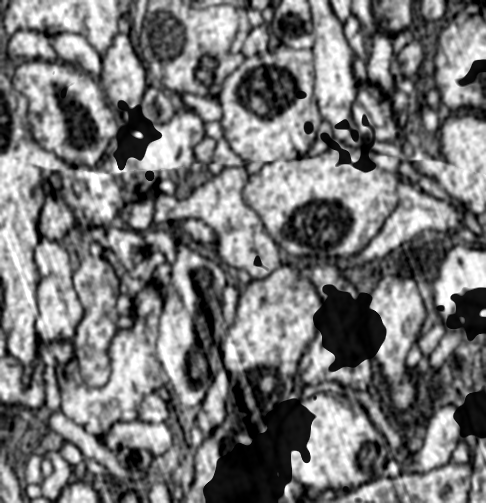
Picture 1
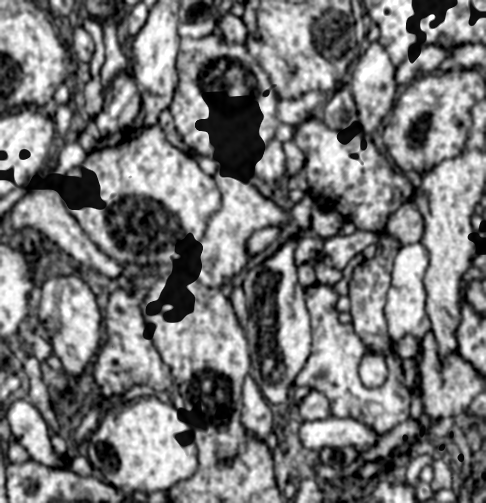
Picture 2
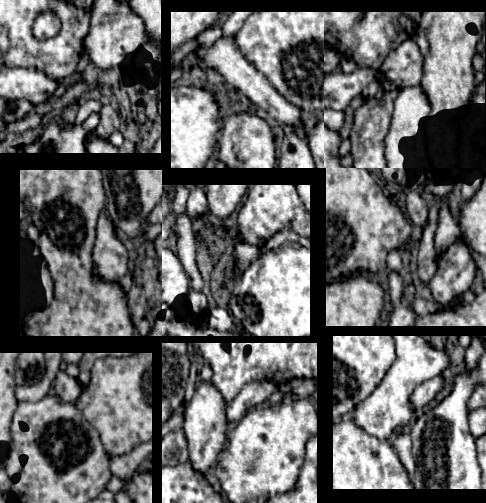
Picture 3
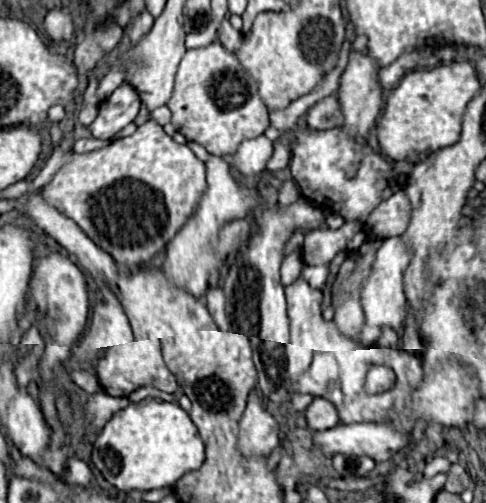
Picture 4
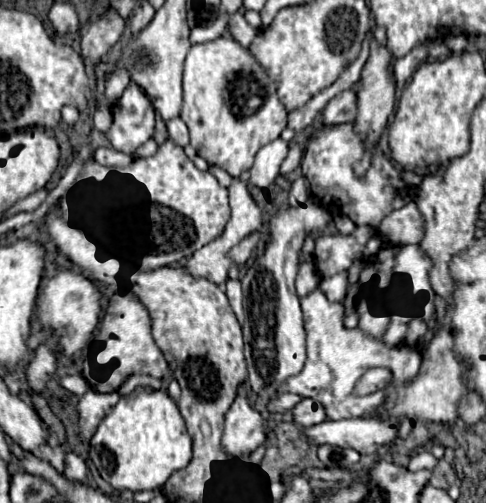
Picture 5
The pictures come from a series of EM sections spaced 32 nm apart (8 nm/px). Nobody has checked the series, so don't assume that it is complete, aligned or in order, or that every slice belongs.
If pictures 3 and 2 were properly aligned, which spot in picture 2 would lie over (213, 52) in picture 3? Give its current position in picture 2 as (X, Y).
(34, 205)

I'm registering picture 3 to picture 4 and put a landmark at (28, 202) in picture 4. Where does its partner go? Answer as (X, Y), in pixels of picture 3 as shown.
(218, 53)

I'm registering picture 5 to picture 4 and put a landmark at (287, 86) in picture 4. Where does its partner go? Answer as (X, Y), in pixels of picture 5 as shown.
(309, 81)

